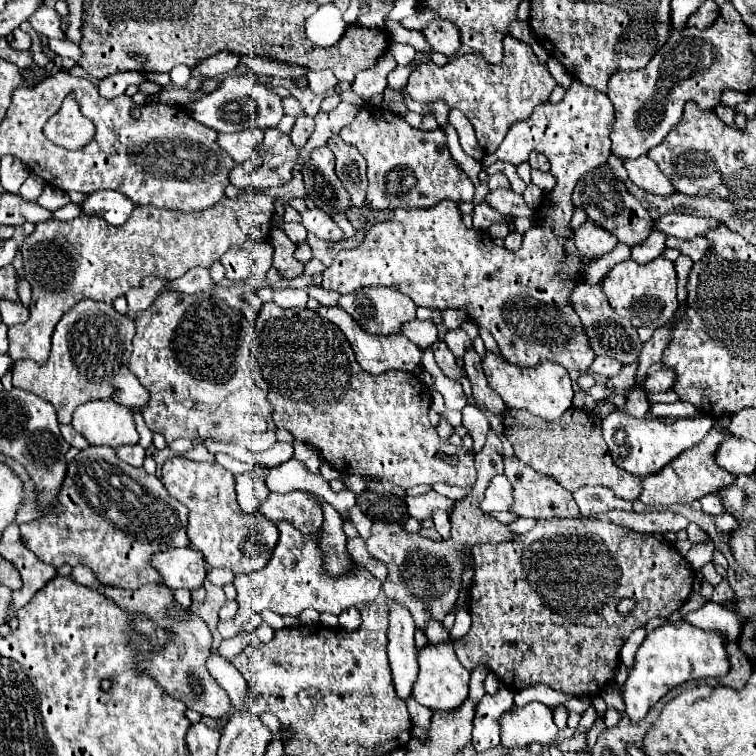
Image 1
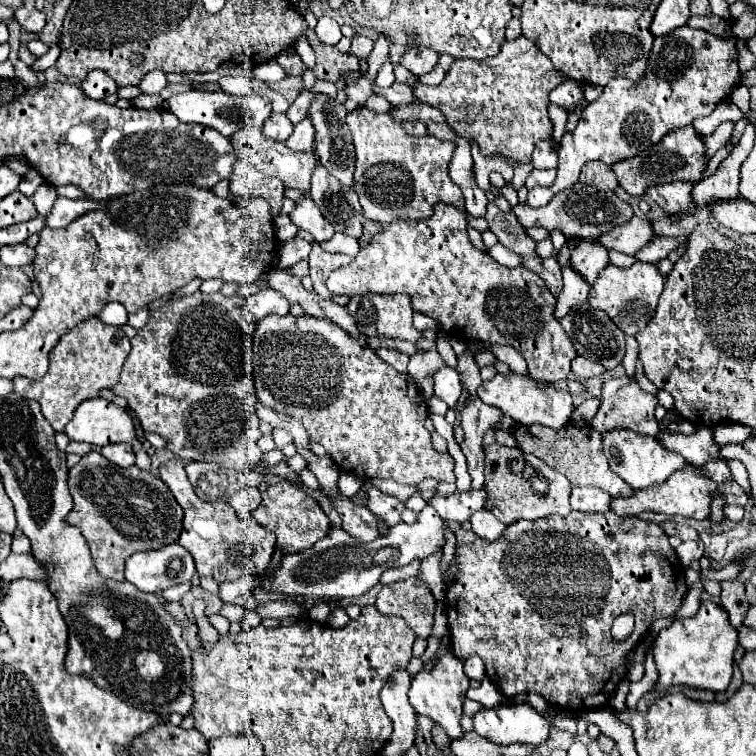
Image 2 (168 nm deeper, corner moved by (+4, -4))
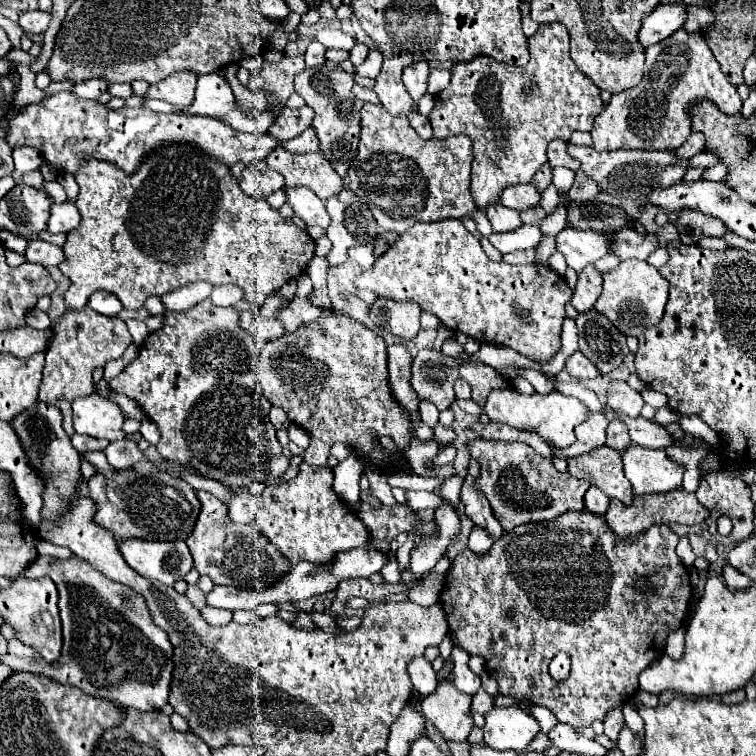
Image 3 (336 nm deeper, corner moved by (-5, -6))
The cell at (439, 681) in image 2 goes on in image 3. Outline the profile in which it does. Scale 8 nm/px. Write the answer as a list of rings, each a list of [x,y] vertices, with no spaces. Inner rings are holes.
[[[451,681],[439,683],[435,693],[423,697],[421,709],[445,741],[467,741],[475,725],[471,717],[471,695],[455,689]]]

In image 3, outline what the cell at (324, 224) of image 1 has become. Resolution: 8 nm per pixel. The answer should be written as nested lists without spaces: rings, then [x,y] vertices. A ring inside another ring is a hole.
[[[283,187],[287,195],[289,207],[295,211],[297,217],[301,217],[307,225],[329,225],[329,215],[325,209],[325,203],[307,187]]]

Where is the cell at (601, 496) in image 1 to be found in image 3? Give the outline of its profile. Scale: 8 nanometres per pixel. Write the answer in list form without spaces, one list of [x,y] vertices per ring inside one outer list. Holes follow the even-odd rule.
[[[589,487],[587,495],[585,495],[585,509],[595,513],[595,515],[603,515],[609,507],[609,497],[597,489],[597,487]]]

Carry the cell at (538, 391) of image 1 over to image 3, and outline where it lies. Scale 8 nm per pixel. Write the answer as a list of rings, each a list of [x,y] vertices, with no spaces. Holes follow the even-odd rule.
[[[491,391],[485,403],[485,413],[491,421],[505,423],[509,427],[521,429],[521,431],[535,431],[541,435],[545,443],[551,443],[555,449],[565,449],[575,443],[575,425],[587,421],[589,409],[575,397],[567,397],[561,393],[549,393],[549,395],[521,395],[517,391]]]

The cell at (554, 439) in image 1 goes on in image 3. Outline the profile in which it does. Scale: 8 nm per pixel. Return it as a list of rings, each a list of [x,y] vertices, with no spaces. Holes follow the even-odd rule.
[[[603,445],[587,455],[567,459],[567,463],[569,463],[569,473],[573,477],[587,479],[591,485],[599,487],[609,497],[619,499],[623,505],[633,503],[631,483],[627,483],[627,477],[623,473],[619,451],[613,451],[611,447]]]

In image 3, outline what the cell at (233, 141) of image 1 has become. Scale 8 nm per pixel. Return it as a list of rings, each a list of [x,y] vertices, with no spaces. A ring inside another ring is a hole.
[[[277,147],[267,157],[267,165],[285,177],[287,187],[309,187],[321,201],[337,195],[345,185],[321,151],[297,155]]]

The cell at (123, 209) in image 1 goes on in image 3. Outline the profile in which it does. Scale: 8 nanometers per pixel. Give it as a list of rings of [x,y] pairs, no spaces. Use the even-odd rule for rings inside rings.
[[[53,203],[51,207],[51,217],[47,221],[47,231],[49,233],[69,233],[79,225],[79,211],[71,203]]]

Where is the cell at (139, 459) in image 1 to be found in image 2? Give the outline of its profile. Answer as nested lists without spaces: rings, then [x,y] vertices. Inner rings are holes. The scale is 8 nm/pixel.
[[[114,443],[114,445],[106,445],[100,449],[100,453],[108,459],[114,461],[118,467],[130,467],[134,465],[134,453],[132,447],[126,443]]]

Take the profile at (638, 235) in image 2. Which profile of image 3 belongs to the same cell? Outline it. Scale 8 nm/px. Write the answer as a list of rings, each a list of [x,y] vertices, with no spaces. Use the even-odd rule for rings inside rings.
[[[563,229],[557,233],[557,251],[565,257],[567,265],[581,273],[583,267],[609,253],[609,239],[595,231]]]

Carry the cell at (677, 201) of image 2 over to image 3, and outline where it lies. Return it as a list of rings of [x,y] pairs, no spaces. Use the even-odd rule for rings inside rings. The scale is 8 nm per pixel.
[[[685,209],[685,213],[679,213],[675,227],[679,231],[681,241],[687,245],[699,245],[703,237],[715,239],[715,237],[723,237],[729,231],[723,221],[691,209]]]

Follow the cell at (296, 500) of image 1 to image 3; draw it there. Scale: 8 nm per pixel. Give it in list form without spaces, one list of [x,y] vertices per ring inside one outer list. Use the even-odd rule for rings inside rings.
[[[299,465],[299,475],[291,481],[281,481],[277,487],[265,487],[261,499],[263,507],[255,515],[259,531],[289,559],[291,565],[299,561],[331,565],[335,555],[355,547],[365,547],[371,539],[365,523],[355,511],[333,491],[333,471],[329,467]]]

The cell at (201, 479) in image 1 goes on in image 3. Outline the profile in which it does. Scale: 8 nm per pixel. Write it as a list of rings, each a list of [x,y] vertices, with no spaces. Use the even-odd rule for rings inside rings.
[[[197,491],[197,497],[201,501],[201,515],[197,519],[197,527],[187,537],[187,547],[199,575],[207,575],[215,585],[263,591],[263,587],[271,587],[271,583],[277,583],[291,569],[281,551],[263,537],[257,527],[237,525],[227,517],[227,503],[207,491]]]

